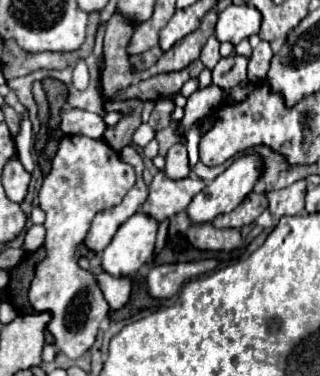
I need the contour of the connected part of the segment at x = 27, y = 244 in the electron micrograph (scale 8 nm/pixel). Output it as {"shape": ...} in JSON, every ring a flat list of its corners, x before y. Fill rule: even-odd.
{"shape":[[31,225,31,229,27,229,27,233,23,237,21,249,25,253,33,253,35,249,39,249,43,245,43,239,45,239,45,227,43,225]]}

